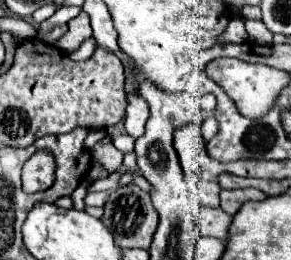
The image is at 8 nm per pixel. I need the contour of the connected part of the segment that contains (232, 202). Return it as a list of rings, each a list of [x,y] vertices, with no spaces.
[[[234,189],[234,191],[222,191],[220,193],[220,207],[228,215],[236,215],[236,211],[242,207],[246,201],[260,201],[266,195],[260,189]]]

